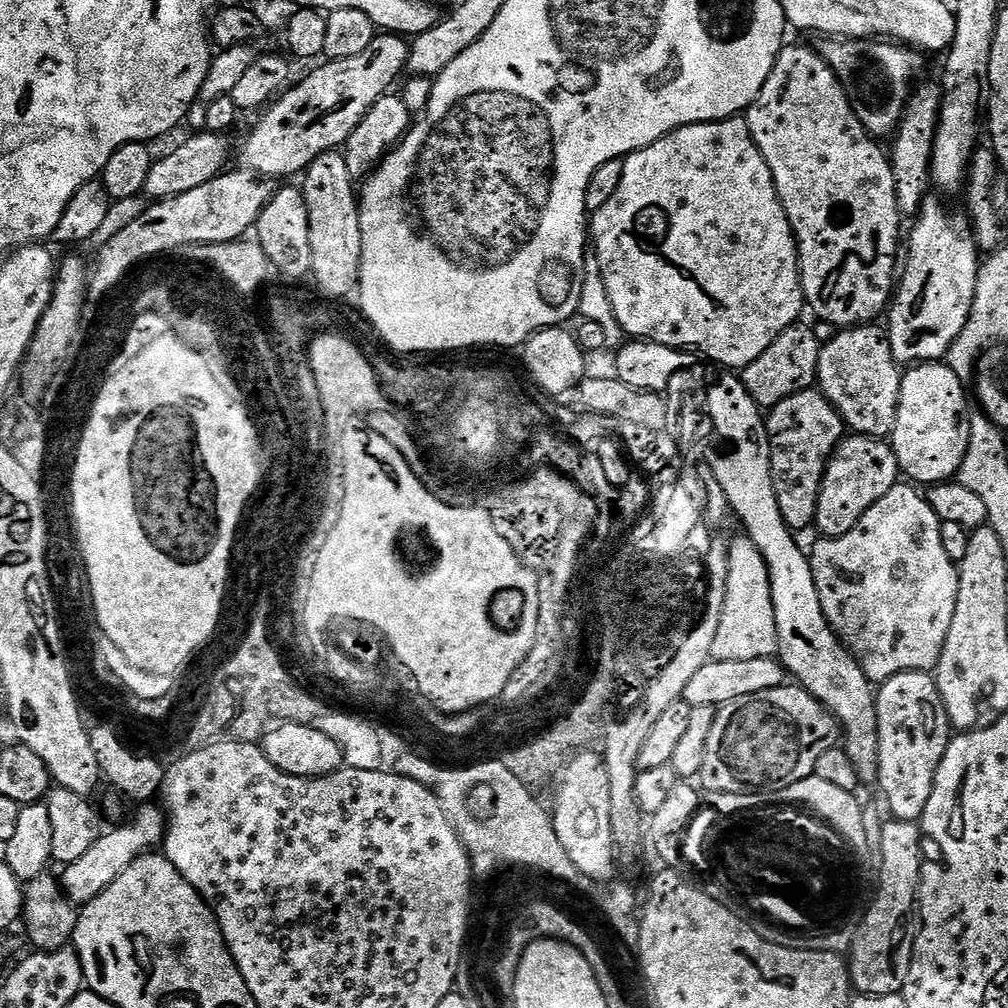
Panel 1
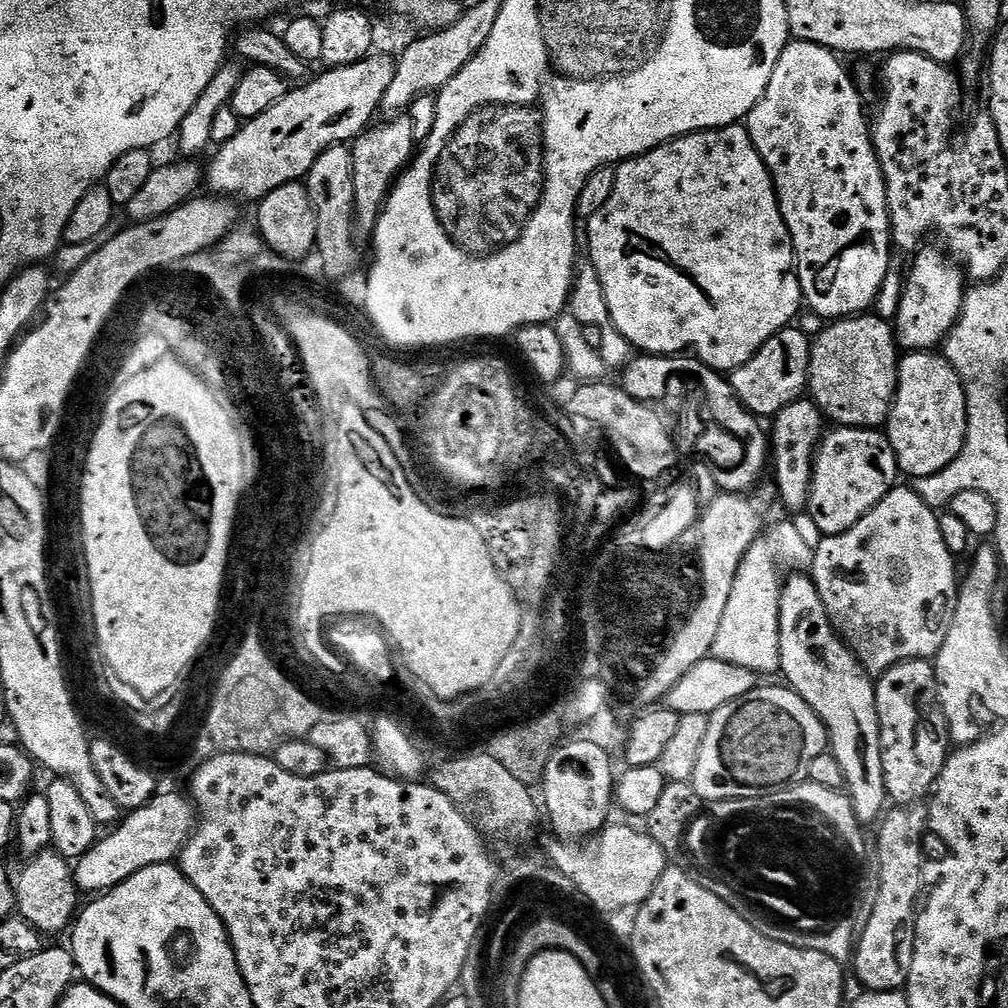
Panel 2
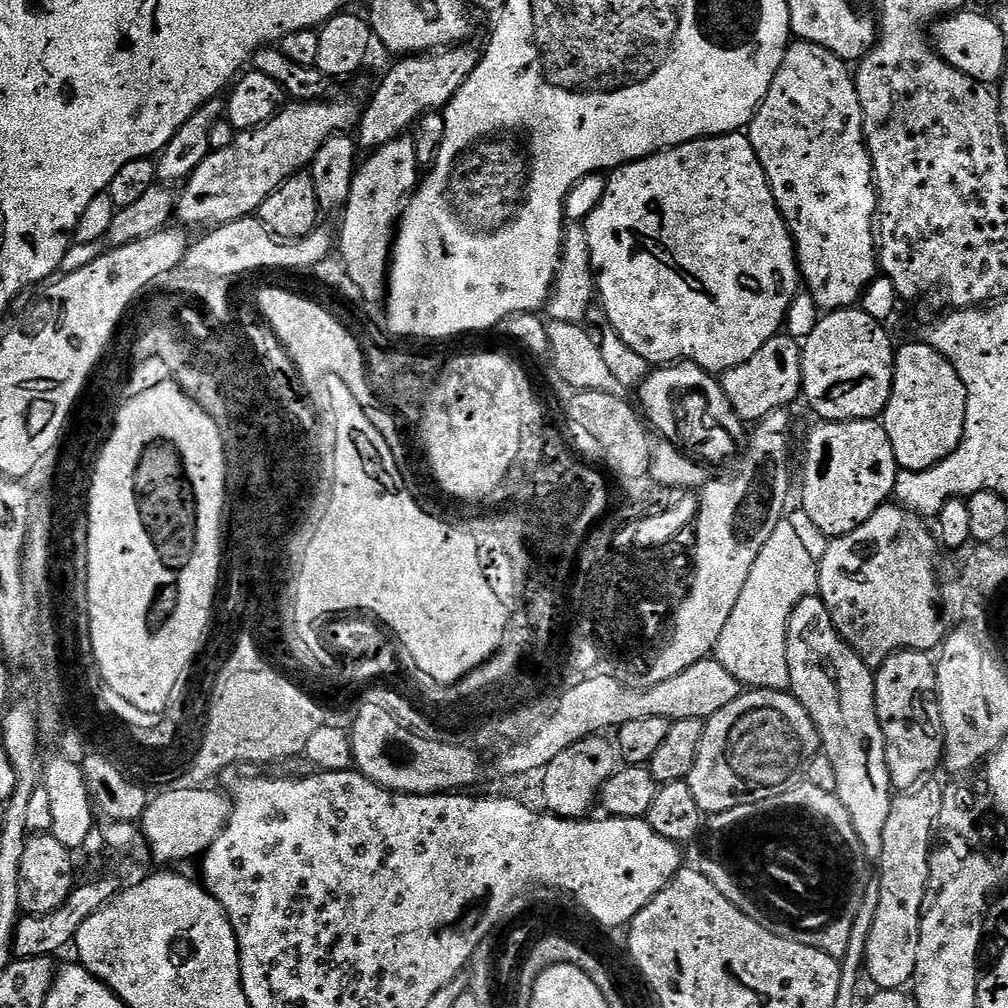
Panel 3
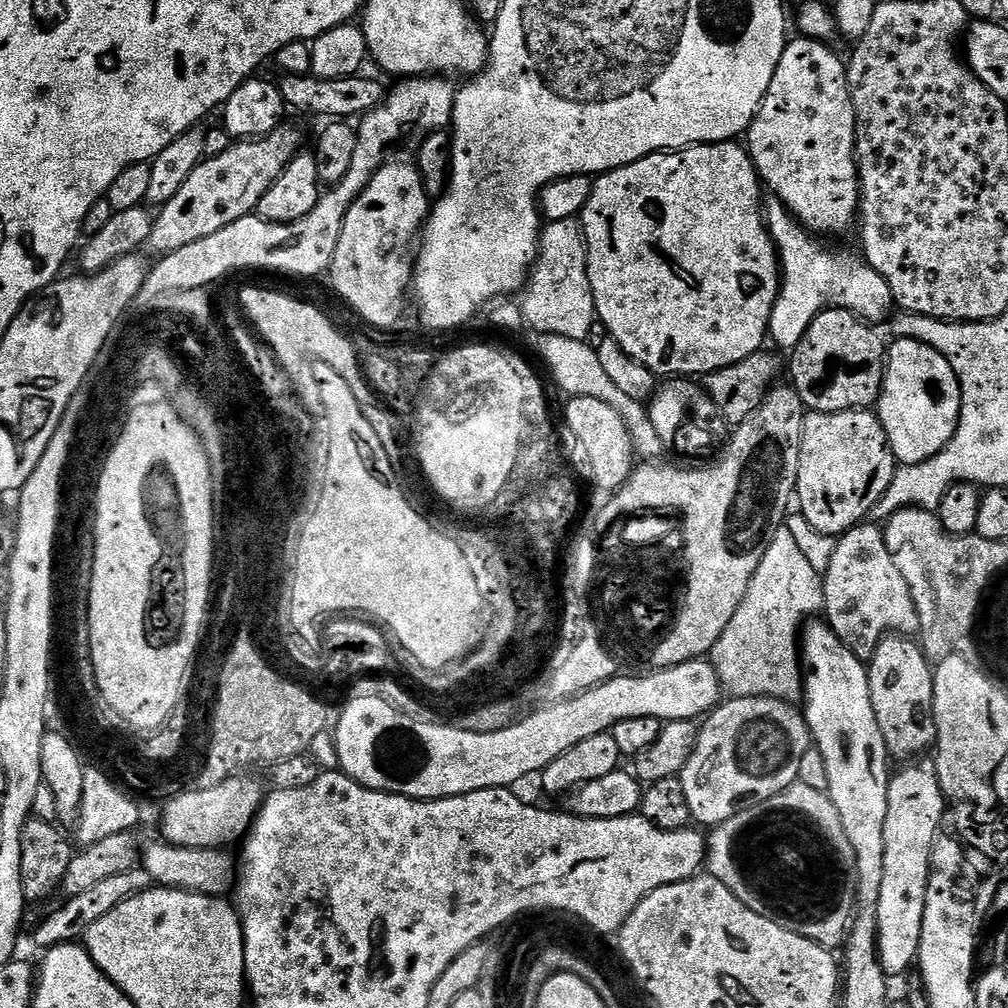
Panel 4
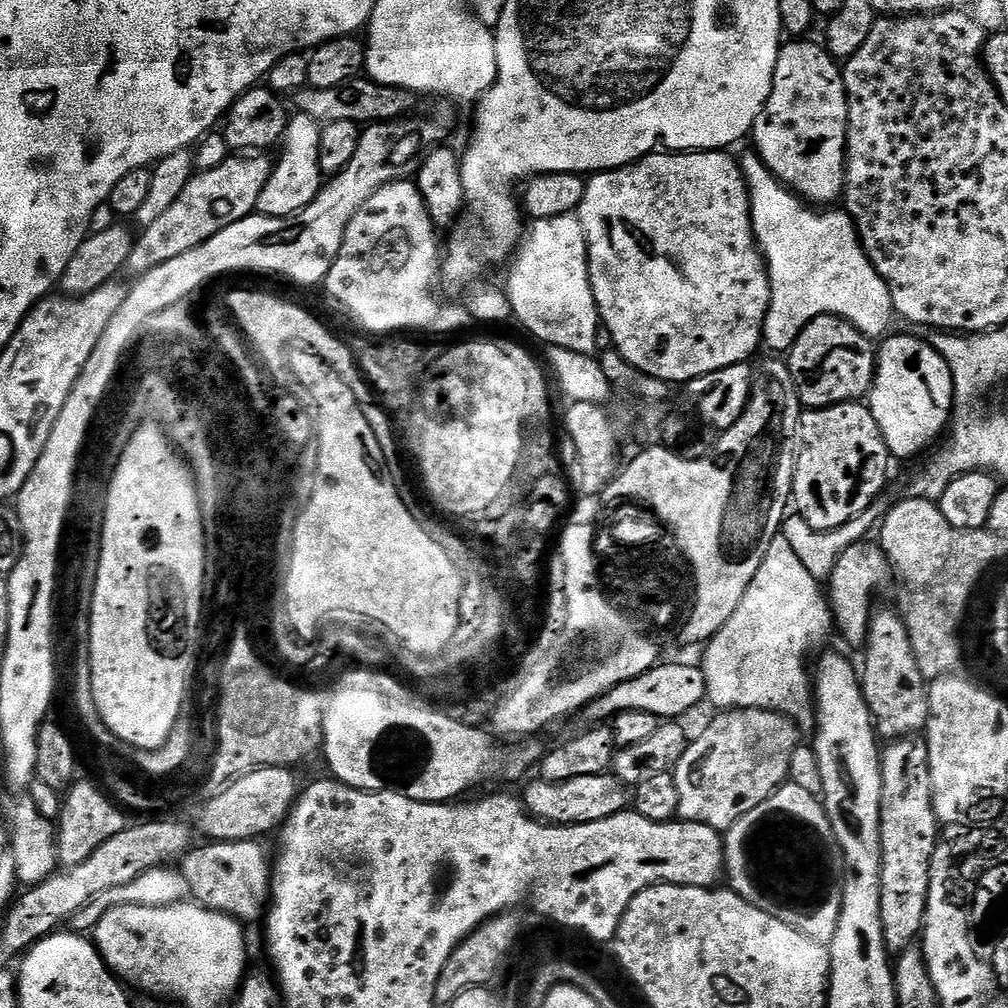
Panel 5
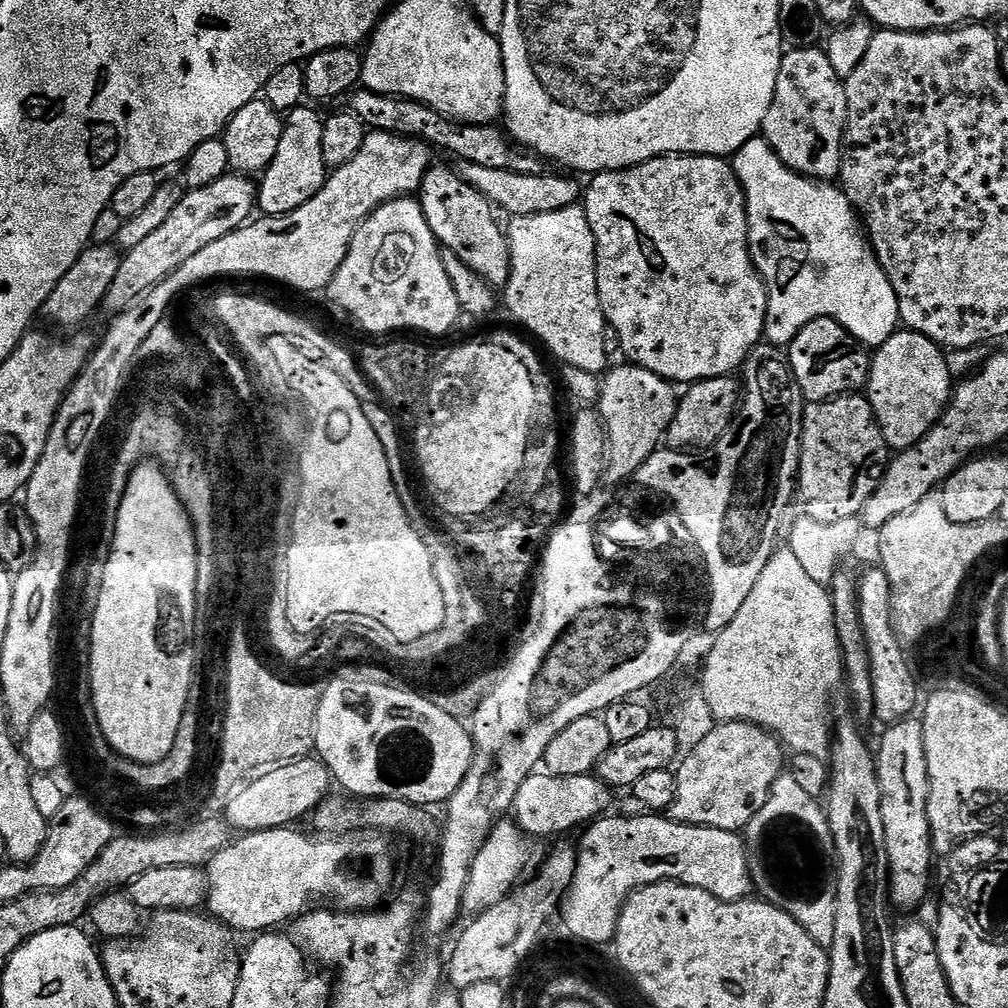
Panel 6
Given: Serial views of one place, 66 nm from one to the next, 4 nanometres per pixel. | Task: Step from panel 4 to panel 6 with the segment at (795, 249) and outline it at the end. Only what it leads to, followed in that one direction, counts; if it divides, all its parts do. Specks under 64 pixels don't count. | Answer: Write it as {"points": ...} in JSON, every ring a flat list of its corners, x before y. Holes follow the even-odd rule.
{"points":[[762,138,748,140,744,143,731,157,730,163,736,172,736,177,742,186,744,197,746,198,748,249,752,255,754,266,766,286,766,294,768,295,768,309,766,310,763,339,767,343,773,344,775,348,787,349,788,345,792,343,792,339,802,330,802,326,806,326,811,320,829,316,831,320,842,325,855,340,860,341,861,344,869,349,881,348,901,327,902,321,900,319,900,311,898,310,898,298,894,294,894,286,890,286,890,278,886,278,878,258,873,254,872,245,868,243,868,237,862,227,862,221,856,215,856,209,848,201,846,194,840,191,835,183,811,180,809,176,800,176,794,170,790,170,780,161,778,154,774,154,774,150]]}

